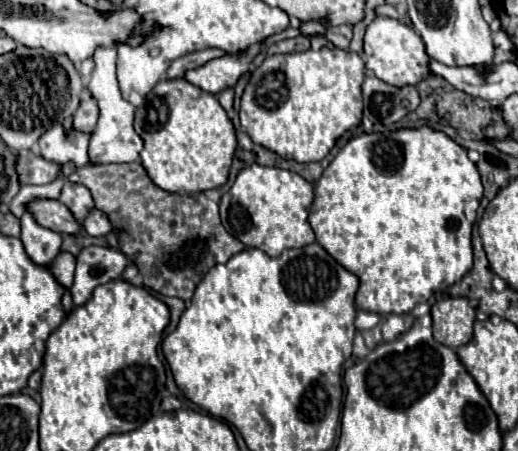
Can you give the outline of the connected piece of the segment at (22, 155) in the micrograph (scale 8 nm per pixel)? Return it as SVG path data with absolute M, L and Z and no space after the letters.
M19 151L17 153L17 175L21 185L45 185L59 177L59 165L53 165L51 161L45 161L41 155L33 155L31 151Z

